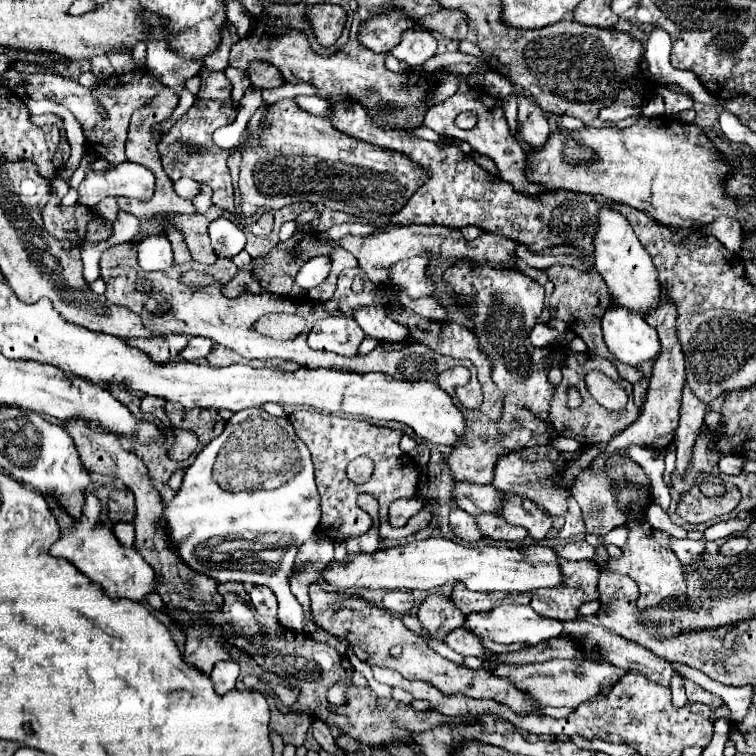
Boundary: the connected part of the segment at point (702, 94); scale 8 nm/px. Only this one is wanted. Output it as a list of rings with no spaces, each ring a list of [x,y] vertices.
[[[655,28],[647,42],[647,52],[641,58],[641,72],[651,84],[679,84],[695,102],[717,104],[717,100],[699,84],[699,78],[693,72],[677,70],[669,62],[671,40],[669,34],[661,28]]]

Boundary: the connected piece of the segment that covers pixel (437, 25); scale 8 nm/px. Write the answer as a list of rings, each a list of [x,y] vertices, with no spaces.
[[[441,8],[441,12],[433,12],[429,16],[423,16],[419,20],[427,30],[431,32],[439,32],[441,36],[449,38],[449,40],[463,40],[467,36],[467,20],[465,16],[461,16],[461,12],[453,12],[453,10],[445,10]]]

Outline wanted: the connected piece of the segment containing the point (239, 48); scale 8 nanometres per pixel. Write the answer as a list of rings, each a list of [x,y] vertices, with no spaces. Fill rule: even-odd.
[[[255,24],[249,38],[239,40],[231,48],[229,66],[235,68],[247,68],[255,60],[269,62],[277,66],[285,78],[285,82],[299,84],[307,82],[319,88],[317,96],[327,98],[329,102],[339,100],[359,100],[367,112],[373,116],[375,124],[379,126],[391,126],[391,128],[417,128],[423,122],[425,108],[421,104],[425,92],[433,86],[433,80],[425,74],[397,74],[391,72],[385,66],[385,54],[375,54],[357,40],[347,40],[343,48],[339,48],[333,56],[317,56],[315,50],[311,50],[311,44],[305,36],[305,32],[291,30],[291,28],[279,28],[271,24]],[[367,88],[375,88],[377,94],[365,96],[363,92]]]

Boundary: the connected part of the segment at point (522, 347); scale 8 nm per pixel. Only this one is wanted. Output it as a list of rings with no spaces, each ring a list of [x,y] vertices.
[[[469,262],[453,264],[445,270],[443,278],[457,288],[459,294],[467,294],[469,300],[475,298],[471,300],[471,312],[477,338],[493,358],[493,382],[505,394],[499,436],[505,436],[515,420],[537,436],[553,430],[549,422],[549,400],[553,394],[547,380],[549,352],[545,348],[531,348],[529,344],[529,330],[535,326],[537,316],[543,310],[543,286],[515,268],[489,268],[487,264],[473,266]]]

